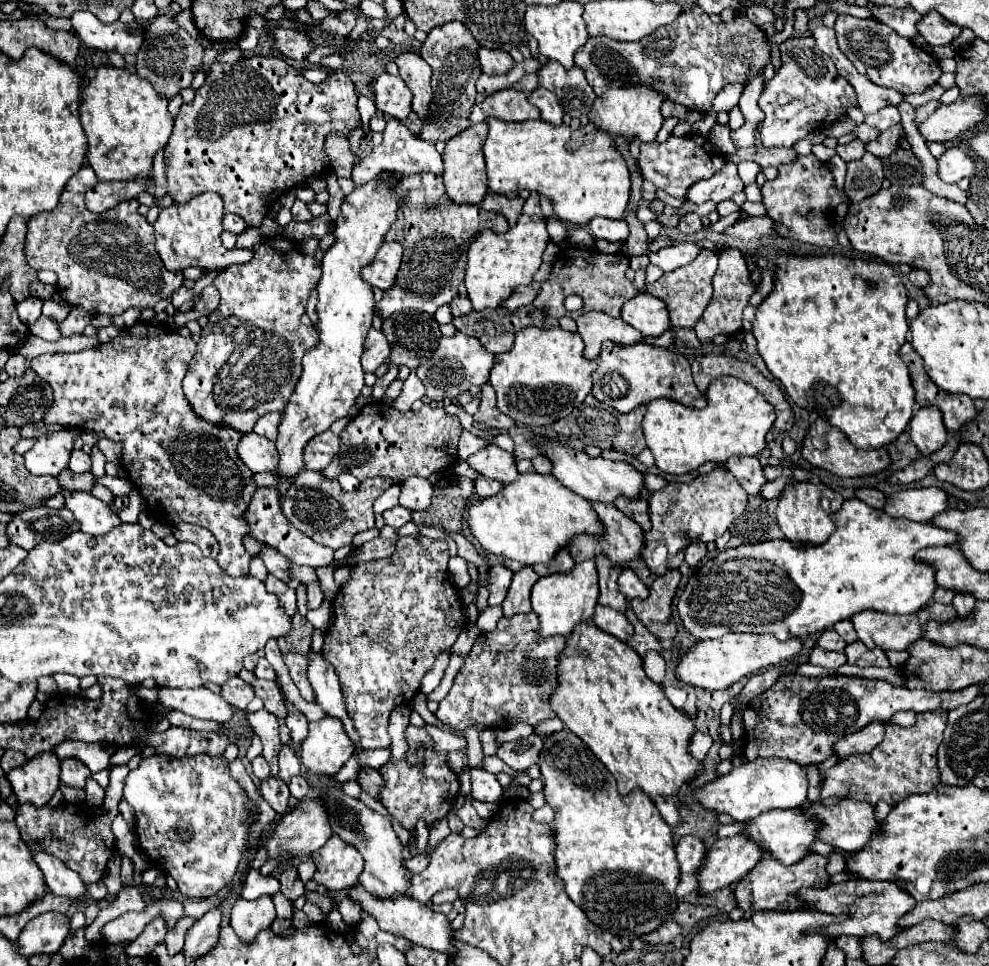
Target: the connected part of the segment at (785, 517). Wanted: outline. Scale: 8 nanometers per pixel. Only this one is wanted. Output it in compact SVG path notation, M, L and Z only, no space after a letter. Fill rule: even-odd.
M796 482L796 484L790 484L784 488L784 492L780 494L780 502L778 502L778 508L776 508L776 516L778 516L778 526L780 530L784 532L784 536L790 540L790 542L800 542L800 544L822 544L826 542L826 538L830 536L830 532L834 530L834 522L830 520L830 514L840 510L844 498L826 488L826 486L816 486L816 484L810 484L810 482ZM822 498L828 498L830 500L830 512L826 512L820 504Z

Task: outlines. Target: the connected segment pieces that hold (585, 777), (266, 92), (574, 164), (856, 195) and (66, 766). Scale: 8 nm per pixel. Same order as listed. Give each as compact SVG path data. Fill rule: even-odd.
M560 730L544 738L538 766L544 782L542 792L546 804L554 810L552 830L556 842L556 876L564 882L564 890L570 900L574 900L574 904L578 904L600 930L612 932L626 946L634 938L640 938L670 920L678 906L674 890L680 882L680 870L674 854L672 828L664 822L654 802L642 790L632 790L630 794L620 796L616 780L608 768L576 734L568 730Z
M278 56L212 62L206 82L196 90L194 100L182 104L174 122L174 132L164 148L168 194L174 202L182 204L202 192L216 192L222 196L228 214L238 214L250 228L258 228L280 194L300 186L310 174L328 172L330 162L322 138L330 132L342 132L348 136L358 124L360 112L356 106L356 90L344 72L332 72L328 80L312 84Z
M488 118L490 124L488 138L484 142L484 158L488 170L488 188L496 194L516 194L520 190L536 190L552 202L554 214L562 222L570 222L576 226L586 226L592 218L604 216L612 220L624 218L626 204L630 198L630 170L626 160L616 148L614 136L598 130L592 122L580 126L578 130L570 130L570 126L554 126L542 120L526 120L526 122L502 122L498 118Z
M866 152L860 160L848 164L844 190L850 202L862 202L864 198L876 194L882 188L882 180L884 180L882 160Z
M66 758L60 762L60 780L72 788L84 788L86 778L90 776L90 770L74 758Z

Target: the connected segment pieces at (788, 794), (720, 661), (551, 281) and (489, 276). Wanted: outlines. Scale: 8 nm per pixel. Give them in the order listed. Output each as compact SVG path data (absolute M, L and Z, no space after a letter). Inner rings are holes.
M756 758L754 762L740 764L732 768L730 774L704 784L692 794L692 798L708 810L728 814L736 822L744 822L768 810L790 810L802 806L802 802L806 802L806 790L808 778L802 766L788 762L786 758Z
M726 634L716 640L700 640L696 642L678 662L676 678L688 686L704 688L704 690L722 690L732 686L744 676L752 676L758 670L766 670L770 666L784 664L792 660L800 652L800 640L780 642L772 634Z
M568 246L556 258L550 278L540 284L540 292L534 300L534 306L554 318L560 318L560 316L566 316L564 298L570 294L578 294L584 300L584 308L578 312L570 312L568 314L570 318L576 320L580 314L592 312L592 310L606 312L610 316L620 316L622 304L638 294L636 286L630 280L626 280L626 276L624 276L624 272L628 268L630 268L630 260L624 254L620 254L620 256L618 254L602 254L602 252L596 252L594 248Z
M522 214L516 226L512 226L506 234L496 234L492 230L482 232L470 244L464 278L468 298L472 300L474 310L498 308L500 302L504 302L516 286L530 284L542 264L542 252L546 250L548 242L550 236L546 232L546 218L534 218L528 214Z

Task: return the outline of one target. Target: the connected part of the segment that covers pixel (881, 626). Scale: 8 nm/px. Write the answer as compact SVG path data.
M932 604L928 608L922 608L910 616L892 616L892 614L884 614L884 612L876 612L876 610L862 610L858 614L854 614L852 624L858 632L858 638L870 646L870 648L882 648L882 650L906 650L908 644L916 642L918 638L922 638L922 624L926 624L928 620L942 620L942 616L948 614L956 614L954 606L944 606L944 604Z

